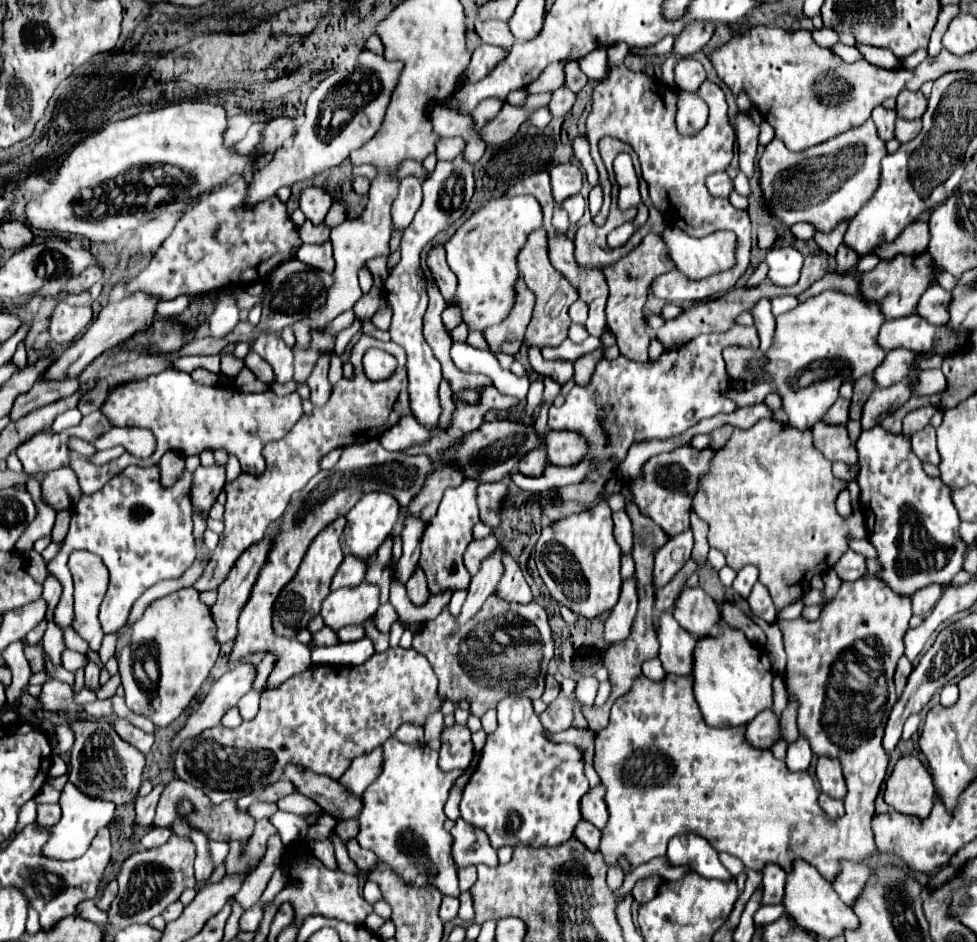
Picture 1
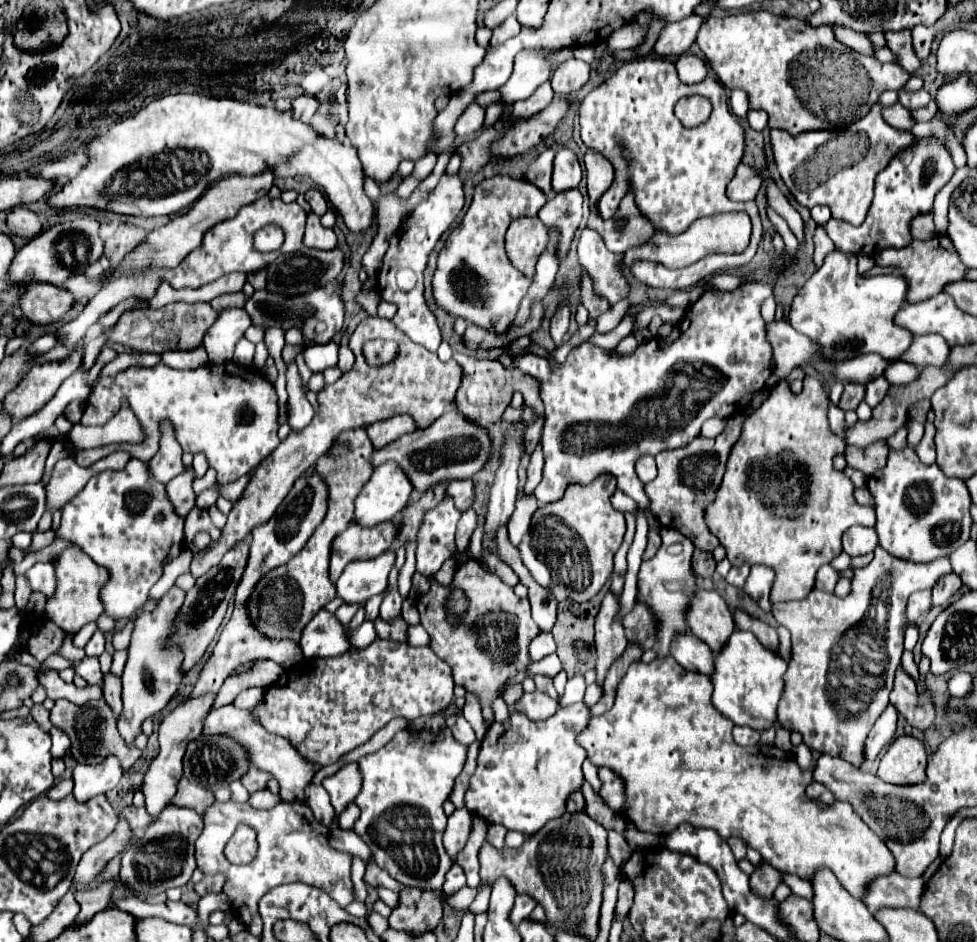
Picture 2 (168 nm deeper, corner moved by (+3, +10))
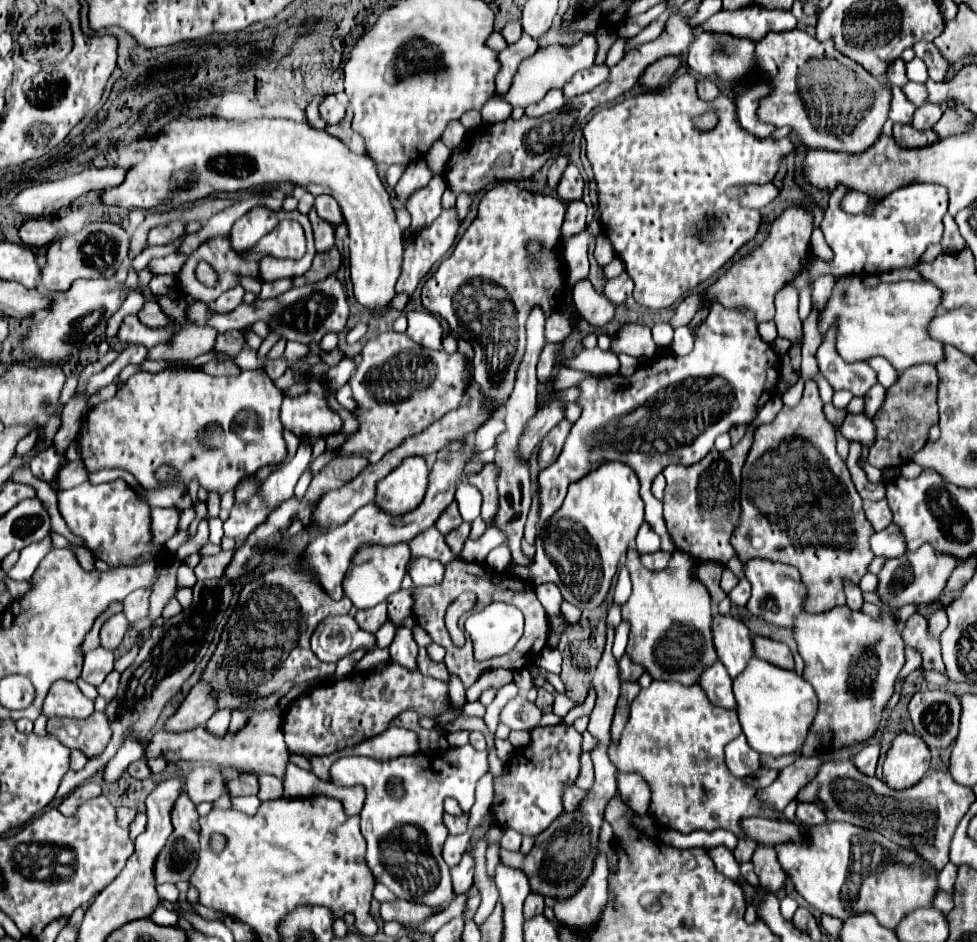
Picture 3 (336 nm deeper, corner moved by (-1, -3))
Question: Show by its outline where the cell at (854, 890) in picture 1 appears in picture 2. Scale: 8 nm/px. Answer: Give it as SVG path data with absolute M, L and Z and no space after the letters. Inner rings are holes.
M898 872L884 874L874 878L864 890L862 902L870 912L880 908L918 908L920 896L924 890L924 880L920 878L904 878Z

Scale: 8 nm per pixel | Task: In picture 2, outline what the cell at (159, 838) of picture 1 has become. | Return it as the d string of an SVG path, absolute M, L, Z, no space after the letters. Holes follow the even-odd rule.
M128 806L120 812L120 816L124 816L130 824L130 828L134 832L138 832L138 828L146 828L152 824L152 816L146 812L146 808L136 808L136 806Z

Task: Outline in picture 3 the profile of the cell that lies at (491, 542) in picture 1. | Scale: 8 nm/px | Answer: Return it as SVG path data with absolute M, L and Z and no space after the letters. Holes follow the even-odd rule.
M462 523L460 527L456 527L456 531L450 531L450 533L446 535L446 543L448 543L448 547L452 549L454 555L460 555L462 545L464 545L468 533L470 533L470 523Z

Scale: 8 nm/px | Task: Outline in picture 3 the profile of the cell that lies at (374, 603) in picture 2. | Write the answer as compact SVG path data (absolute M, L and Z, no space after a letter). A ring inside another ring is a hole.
M400 589L388 597L388 619L394 625L400 625L408 615L412 615L412 589Z

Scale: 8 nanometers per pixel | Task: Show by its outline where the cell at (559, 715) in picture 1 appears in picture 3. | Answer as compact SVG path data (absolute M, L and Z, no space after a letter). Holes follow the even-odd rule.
M524 695L514 697L504 705L500 711L500 723L508 725L510 729L534 729L542 717L542 711L524 699Z

